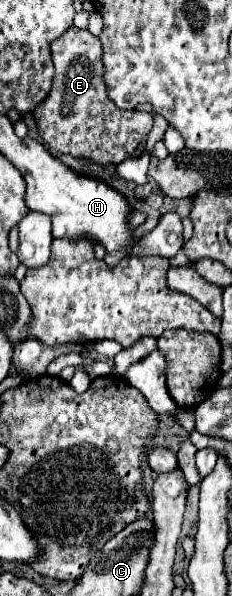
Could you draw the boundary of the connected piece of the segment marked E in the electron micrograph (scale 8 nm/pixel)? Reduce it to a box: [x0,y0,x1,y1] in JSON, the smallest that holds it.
[33,27,153,167]

